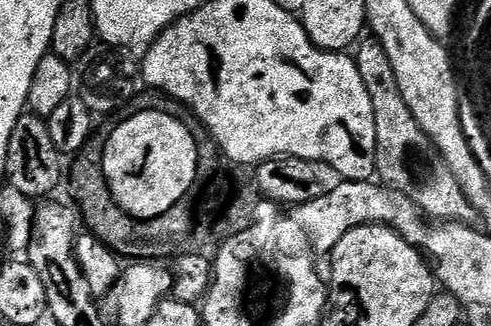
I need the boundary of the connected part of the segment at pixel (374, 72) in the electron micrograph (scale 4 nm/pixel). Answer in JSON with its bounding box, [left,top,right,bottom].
[356,40,475,223]

